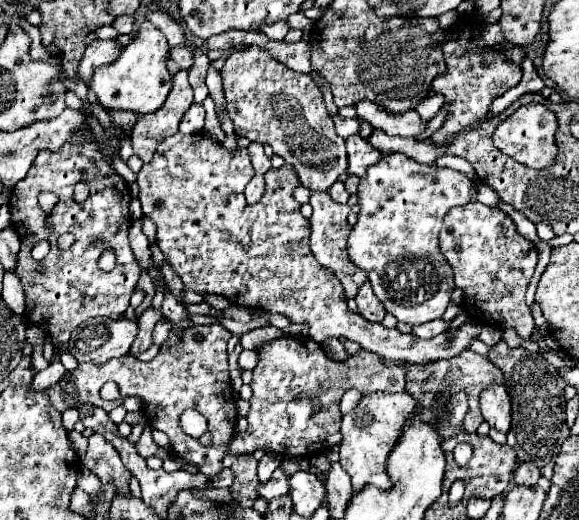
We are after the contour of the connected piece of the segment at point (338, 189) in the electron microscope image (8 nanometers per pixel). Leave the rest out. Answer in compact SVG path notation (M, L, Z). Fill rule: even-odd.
M338 180L338 184L334 184L334 186L330 188L330 196L332 196L332 200L336 200L338 204L346 204L348 198L350 198L350 194L346 192L344 182L340 182L340 180Z

